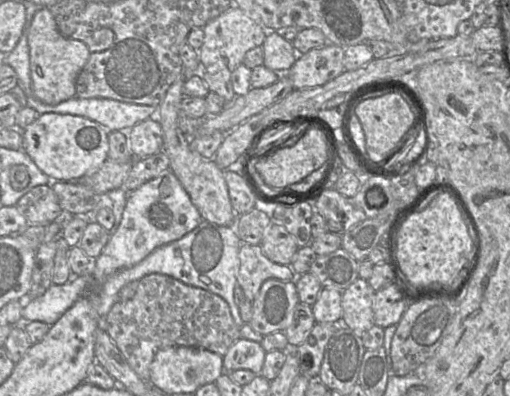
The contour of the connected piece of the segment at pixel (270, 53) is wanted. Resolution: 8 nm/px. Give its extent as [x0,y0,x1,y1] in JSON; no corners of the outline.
[262,33,298,74]

